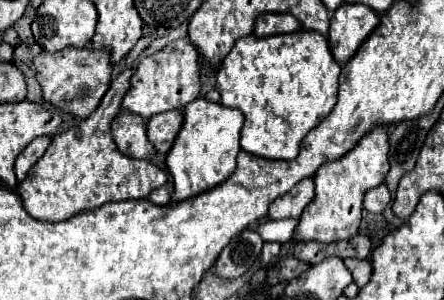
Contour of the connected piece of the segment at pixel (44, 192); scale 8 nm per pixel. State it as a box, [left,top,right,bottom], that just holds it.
[17,69,167,221]

